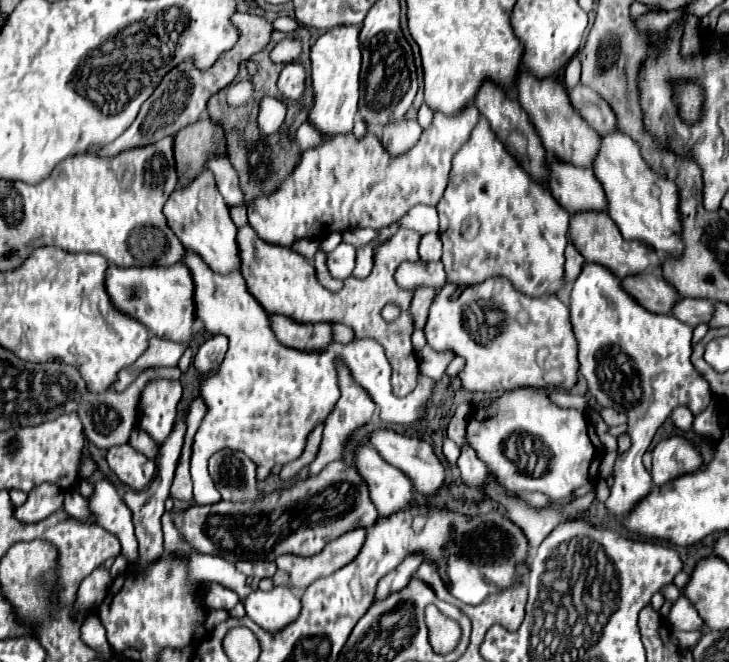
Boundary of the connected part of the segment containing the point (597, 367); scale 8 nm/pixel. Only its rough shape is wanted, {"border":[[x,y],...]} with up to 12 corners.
{"border":[[608,268],[570,294],[580,374],[628,414],[606,500],[654,488],[642,456],[676,406],[712,402],[692,326],[644,310]]}

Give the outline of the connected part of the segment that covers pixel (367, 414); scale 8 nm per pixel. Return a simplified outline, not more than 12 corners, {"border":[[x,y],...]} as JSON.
{"border":[[344,366],[340,396],[322,446],[308,468],[318,474],[340,460],[352,432],[372,420],[374,402]]}

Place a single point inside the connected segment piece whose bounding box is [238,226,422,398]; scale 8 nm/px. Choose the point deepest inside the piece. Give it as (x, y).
(284, 282)

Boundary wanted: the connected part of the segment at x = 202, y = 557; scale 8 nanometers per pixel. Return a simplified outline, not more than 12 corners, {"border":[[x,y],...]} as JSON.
{"border":[[190,554],[192,578],[228,586],[240,600],[258,590],[234,562]]}

